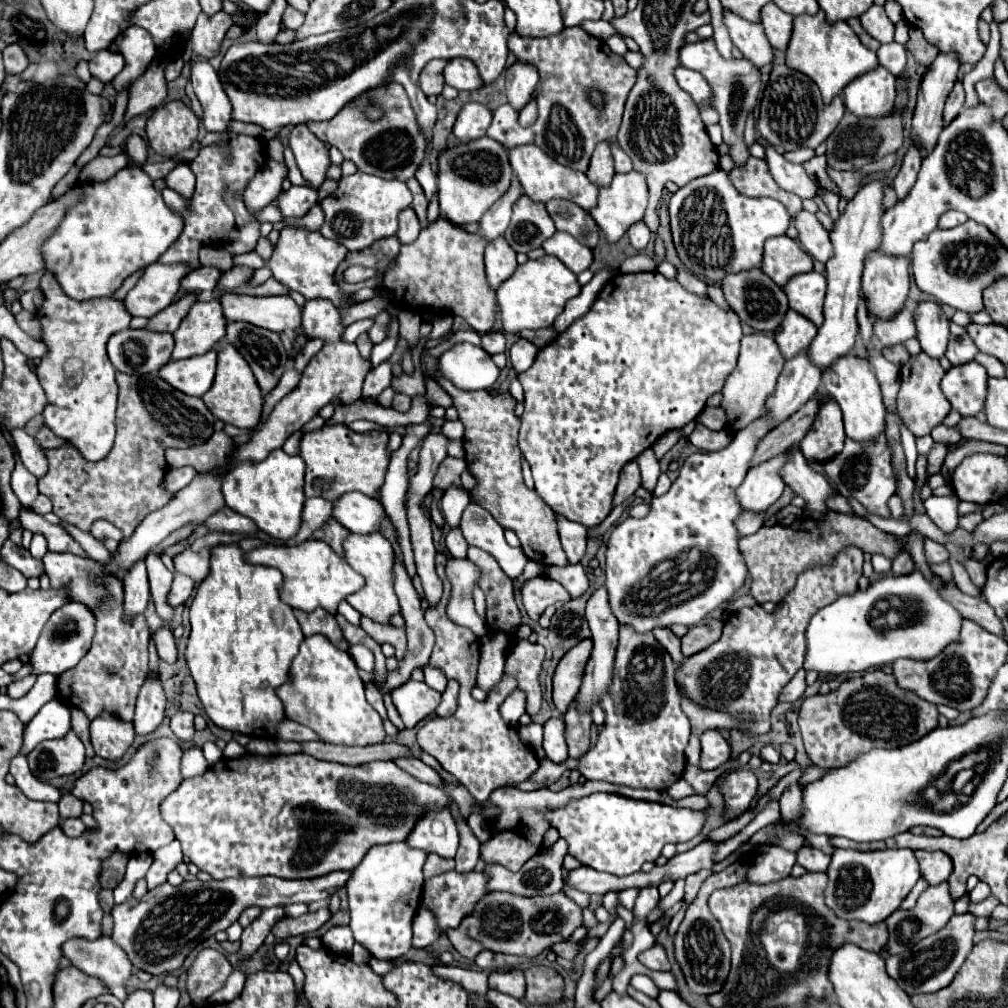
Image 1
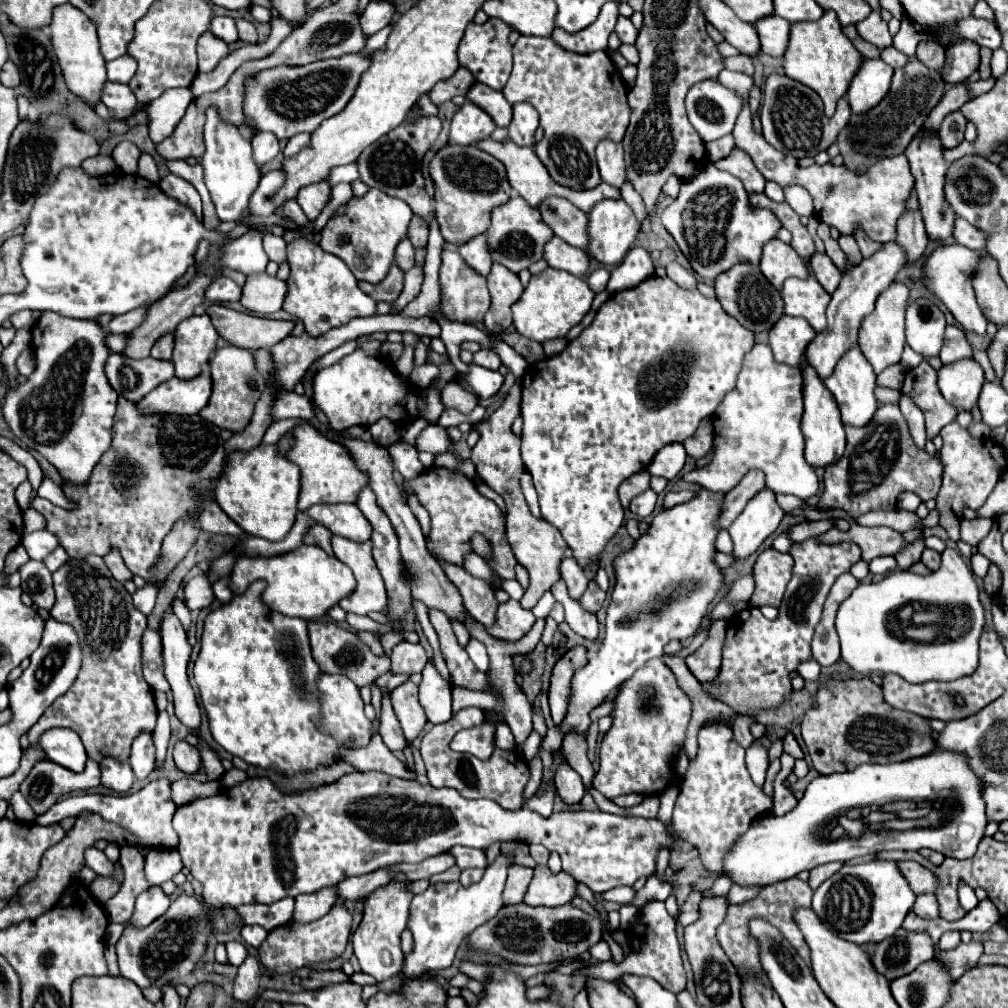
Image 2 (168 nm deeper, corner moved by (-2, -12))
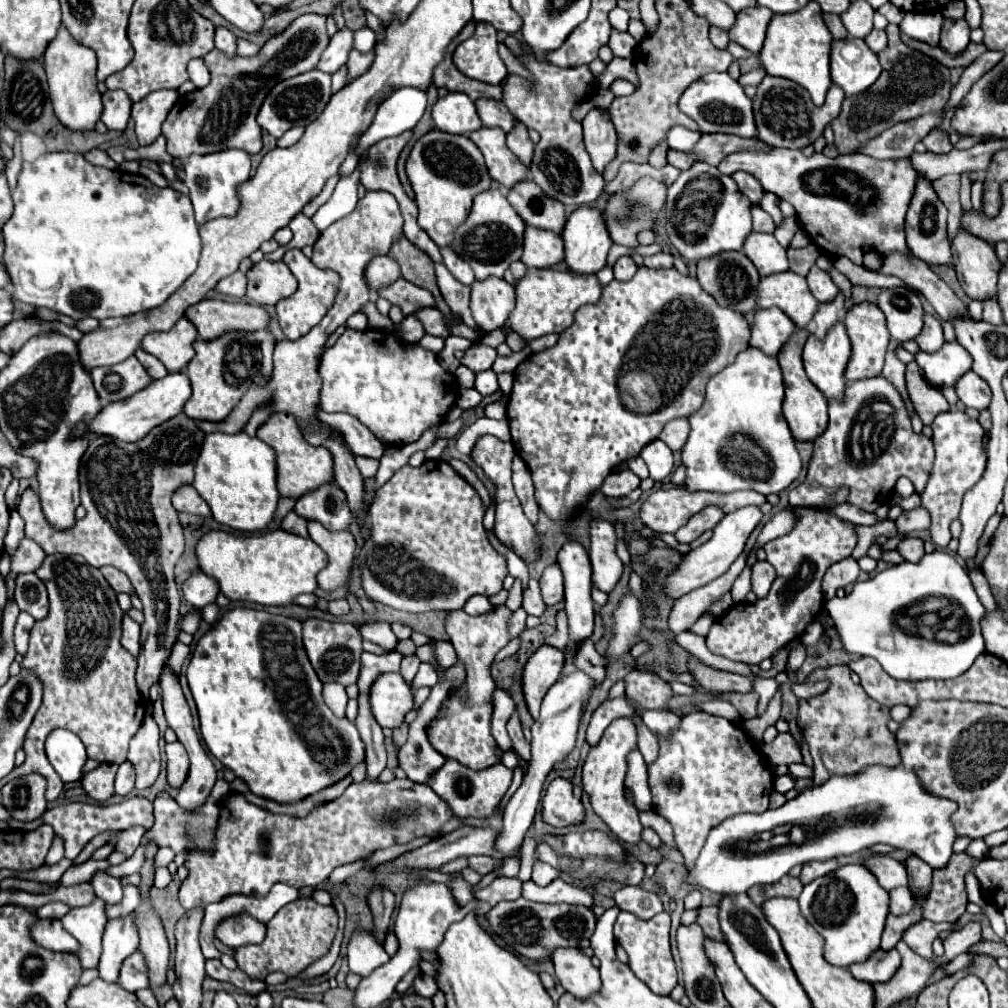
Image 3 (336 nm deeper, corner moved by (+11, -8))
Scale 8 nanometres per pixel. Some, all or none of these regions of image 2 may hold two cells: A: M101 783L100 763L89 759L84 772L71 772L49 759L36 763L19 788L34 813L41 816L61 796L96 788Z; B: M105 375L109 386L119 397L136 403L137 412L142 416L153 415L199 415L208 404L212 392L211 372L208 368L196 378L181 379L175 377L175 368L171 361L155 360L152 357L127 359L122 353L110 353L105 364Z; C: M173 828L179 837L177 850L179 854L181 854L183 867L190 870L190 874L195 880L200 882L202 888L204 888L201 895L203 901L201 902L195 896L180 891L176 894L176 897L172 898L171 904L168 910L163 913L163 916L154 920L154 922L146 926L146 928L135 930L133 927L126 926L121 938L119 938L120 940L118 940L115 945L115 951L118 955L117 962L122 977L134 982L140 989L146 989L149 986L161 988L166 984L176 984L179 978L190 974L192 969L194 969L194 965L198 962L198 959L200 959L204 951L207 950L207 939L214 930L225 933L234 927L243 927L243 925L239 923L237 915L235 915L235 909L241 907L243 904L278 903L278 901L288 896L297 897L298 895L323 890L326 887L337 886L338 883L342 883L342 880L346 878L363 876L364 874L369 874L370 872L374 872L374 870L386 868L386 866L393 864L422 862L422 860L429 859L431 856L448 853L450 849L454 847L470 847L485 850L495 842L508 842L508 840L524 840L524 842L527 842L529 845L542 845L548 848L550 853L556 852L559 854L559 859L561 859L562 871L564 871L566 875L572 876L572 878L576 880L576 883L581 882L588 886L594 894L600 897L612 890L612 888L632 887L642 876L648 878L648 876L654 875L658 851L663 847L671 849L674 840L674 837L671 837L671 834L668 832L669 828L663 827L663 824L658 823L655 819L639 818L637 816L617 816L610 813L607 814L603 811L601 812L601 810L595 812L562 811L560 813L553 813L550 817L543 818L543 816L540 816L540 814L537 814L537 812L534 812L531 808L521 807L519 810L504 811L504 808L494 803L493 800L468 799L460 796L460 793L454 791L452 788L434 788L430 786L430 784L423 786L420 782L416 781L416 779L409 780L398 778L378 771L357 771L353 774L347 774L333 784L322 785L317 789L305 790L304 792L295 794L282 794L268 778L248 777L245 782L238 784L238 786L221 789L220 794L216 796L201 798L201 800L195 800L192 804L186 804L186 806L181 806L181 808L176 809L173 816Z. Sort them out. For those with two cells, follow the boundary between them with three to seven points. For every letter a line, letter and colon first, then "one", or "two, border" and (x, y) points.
A: one
B: two, border (174, 377), (172, 376), (160, 383), (136, 403)
C: two, border (202, 902), (215, 909), (224, 906), (235, 908)

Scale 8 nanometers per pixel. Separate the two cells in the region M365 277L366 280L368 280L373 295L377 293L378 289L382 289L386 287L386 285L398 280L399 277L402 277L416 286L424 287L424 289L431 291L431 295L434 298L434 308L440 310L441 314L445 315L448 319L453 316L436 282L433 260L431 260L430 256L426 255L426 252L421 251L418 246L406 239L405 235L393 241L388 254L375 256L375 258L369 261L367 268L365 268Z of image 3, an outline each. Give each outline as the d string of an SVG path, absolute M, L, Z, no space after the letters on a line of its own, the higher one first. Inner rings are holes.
M402 235L398 237L398 240L393 241L388 255L397 261L398 267L401 268L402 278L431 291L434 308L440 310L441 314L448 319L453 316L436 282L433 260L426 255L426 252L421 251L413 242L406 239L405 235Z
M385 254L375 256L375 258L369 261L367 268L365 268L365 277L368 280L373 295L375 295L378 289L382 289L386 285L395 282L399 277L402 277L402 274L397 261Z

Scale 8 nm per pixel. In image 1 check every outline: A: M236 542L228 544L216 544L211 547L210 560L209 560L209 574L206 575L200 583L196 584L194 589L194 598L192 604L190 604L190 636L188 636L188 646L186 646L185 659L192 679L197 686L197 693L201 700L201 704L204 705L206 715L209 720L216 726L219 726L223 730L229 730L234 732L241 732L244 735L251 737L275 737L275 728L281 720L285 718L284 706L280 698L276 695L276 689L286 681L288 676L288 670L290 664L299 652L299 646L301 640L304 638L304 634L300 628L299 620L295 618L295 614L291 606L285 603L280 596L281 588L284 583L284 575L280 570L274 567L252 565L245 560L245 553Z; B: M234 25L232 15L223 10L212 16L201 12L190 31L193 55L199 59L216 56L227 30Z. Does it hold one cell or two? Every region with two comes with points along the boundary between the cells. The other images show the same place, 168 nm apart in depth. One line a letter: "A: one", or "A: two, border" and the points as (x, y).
A: one
B: one

